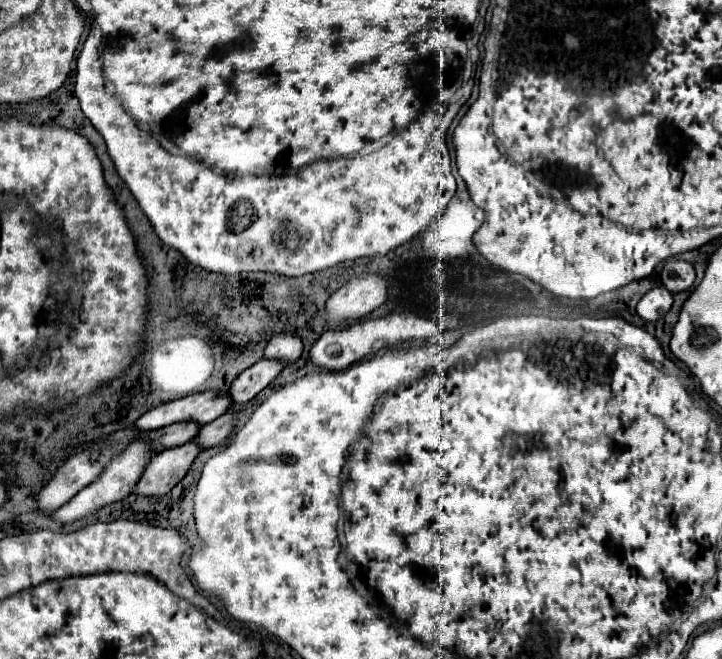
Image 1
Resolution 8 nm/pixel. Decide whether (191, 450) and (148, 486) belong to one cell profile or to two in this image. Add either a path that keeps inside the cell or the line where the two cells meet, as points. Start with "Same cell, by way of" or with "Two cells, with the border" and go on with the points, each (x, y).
Same cell, by way of (170, 469)

